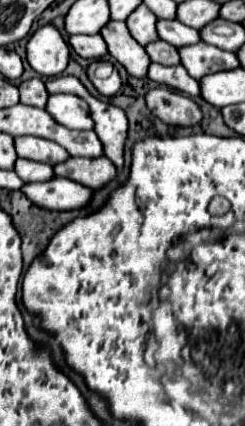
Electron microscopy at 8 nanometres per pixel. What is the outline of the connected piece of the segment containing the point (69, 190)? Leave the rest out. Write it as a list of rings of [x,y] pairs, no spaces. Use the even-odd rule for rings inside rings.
[[[53,178],[49,182],[33,182],[21,188],[25,196],[41,208],[73,210],[83,208],[93,200],[95,190],[81,186],[69,178]]]

